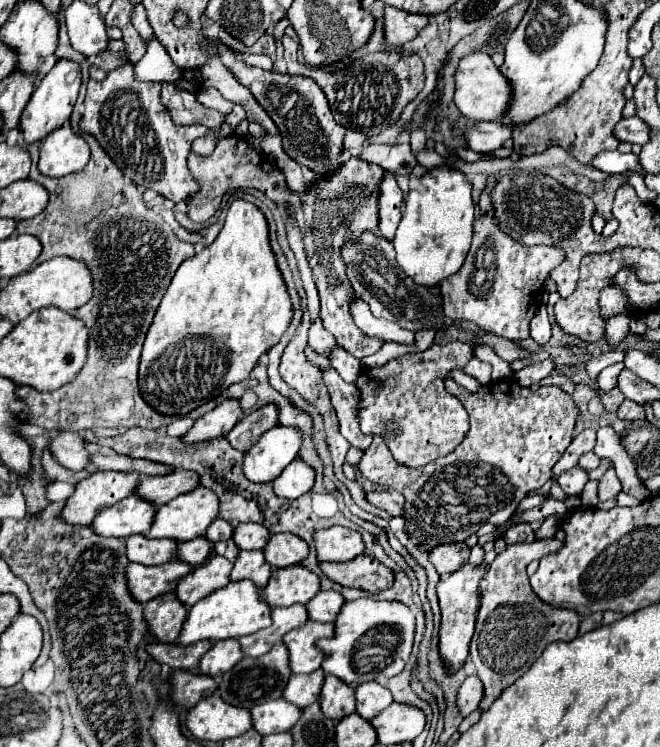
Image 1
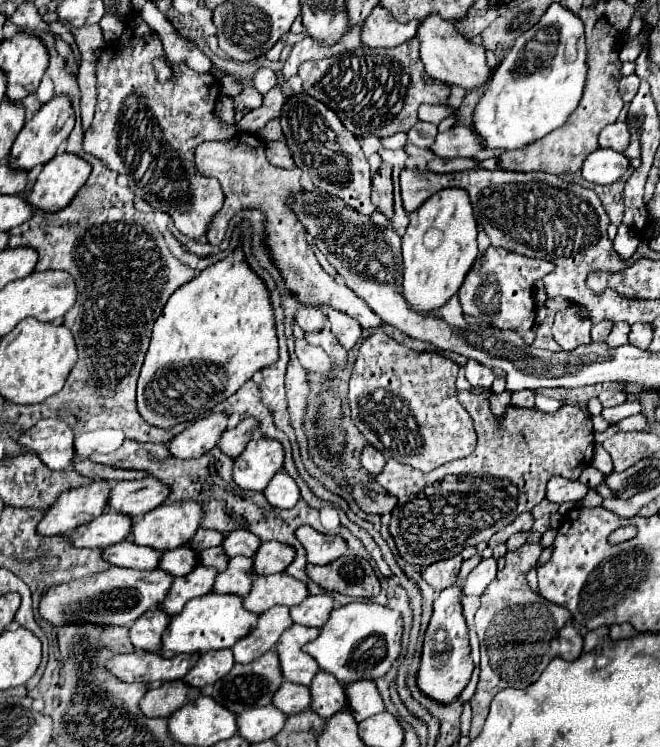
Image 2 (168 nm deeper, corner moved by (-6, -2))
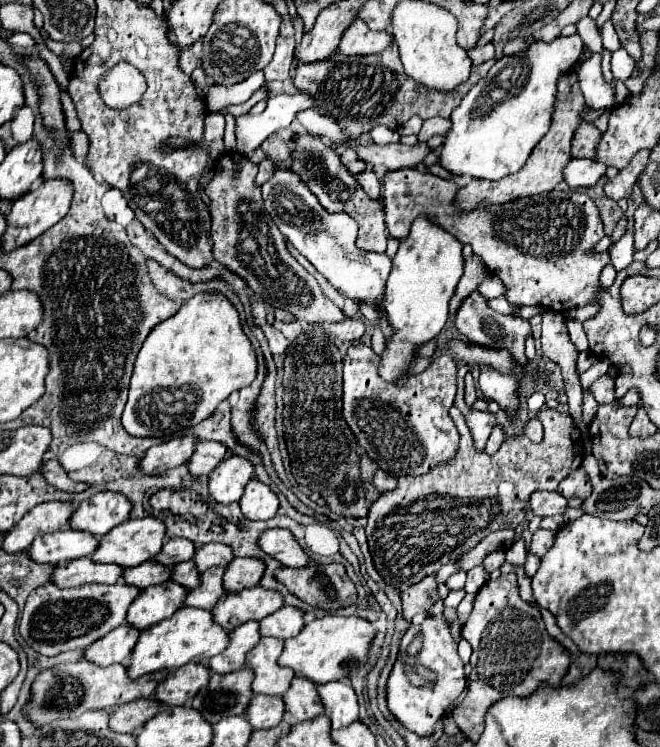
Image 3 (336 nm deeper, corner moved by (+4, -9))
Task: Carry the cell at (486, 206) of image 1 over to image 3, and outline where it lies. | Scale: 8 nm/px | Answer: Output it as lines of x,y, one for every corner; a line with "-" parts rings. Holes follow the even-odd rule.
471,255
465,261
465,273
463,273
463,277
461,277
461,281
455,289
455,295
451,297
451,303
449,303
449,313
451,315
457,313
457,309
461,307
461,301
465,297
469,297
469,293
473,293
479,287
479,283
483,281
485,275
487,275
487,269
485,269
483,261
477,255

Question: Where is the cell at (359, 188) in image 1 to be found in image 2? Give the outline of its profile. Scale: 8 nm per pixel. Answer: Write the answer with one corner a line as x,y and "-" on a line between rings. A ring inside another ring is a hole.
329,308
327,318
329,318
329,324
331,324
331,332
339,340
339,344
345,350
353,350
355,344
359,342
359,338
363,336
363,328
359,326
359,322
355,318
335,310
335,308

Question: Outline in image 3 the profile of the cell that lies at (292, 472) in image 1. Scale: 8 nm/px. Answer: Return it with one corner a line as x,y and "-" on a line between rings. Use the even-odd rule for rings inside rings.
251,479
245,485
243,497
239,499
239,507
241,513
251,521
269,521
271,517
275,517
279,509
279,501
277,495
267,485
263,485
257,479

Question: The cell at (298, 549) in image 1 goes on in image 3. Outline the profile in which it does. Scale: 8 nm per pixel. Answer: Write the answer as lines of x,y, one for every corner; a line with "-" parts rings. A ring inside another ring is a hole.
235,557
227,567
225,567
225,577
223,585
227,593
237,593
245,587
255,587
265,571
263,561
251,559
251,557

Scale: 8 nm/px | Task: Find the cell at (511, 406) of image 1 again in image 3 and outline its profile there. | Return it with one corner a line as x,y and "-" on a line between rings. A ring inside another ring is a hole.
451,407
449,413
459,431
457,457
421,477
399,477
397,489
383,493
369,507
365,533
375,569
387,585
397,589
403,589
403,583
409,587
433,575
441,565
473,549
491,531
515,529
525,521
523,509
529,495
533,491
557,491
557,485
573,471
573,461
575,469
583,461
581,439
569,413
541,411
545,437
539,445
521,435
507,439
495,455
475,451
461,411

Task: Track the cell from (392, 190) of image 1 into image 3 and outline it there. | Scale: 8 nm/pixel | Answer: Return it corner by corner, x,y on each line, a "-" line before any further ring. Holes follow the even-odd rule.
365,169
363,173
355,175
355,179
357,179
357,183
365,189
365,193
367,193
369,197
377,199
377,195
379,195
379,191
381,191
381,183
379,183
379,179
375,177
375,173
373,173
371,169

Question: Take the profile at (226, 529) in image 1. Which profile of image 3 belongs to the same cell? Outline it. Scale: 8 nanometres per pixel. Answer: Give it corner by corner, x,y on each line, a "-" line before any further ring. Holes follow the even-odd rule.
169,539
161,553
157,553
157,557
153,561
161,563
161,565
177,565
177,563
183,563
183,561
189,561
193,559
195,555
195,545
191,541
185,541
185,539

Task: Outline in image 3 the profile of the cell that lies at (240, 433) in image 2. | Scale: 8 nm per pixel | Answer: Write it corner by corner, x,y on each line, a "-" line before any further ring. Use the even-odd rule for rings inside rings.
197,441
195,453
187,463
189,473
193,477
209,475
215,469
215,465
225,457
225,453
227,453
227,447
217,441

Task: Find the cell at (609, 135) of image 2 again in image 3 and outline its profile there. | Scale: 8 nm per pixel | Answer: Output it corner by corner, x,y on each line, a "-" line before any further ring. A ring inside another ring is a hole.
581,123
577,127
577,133
573,135
573,157
579,159
593,157
599,139
601,139
601,131
593,123

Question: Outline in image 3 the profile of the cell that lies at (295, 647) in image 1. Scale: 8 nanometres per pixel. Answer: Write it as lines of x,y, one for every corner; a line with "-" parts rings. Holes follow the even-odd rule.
263,637
255,649
247,653
247,667
253,671
255,679
251,689
255,695
283,695
295,677
293,669
279,667
277,659
281,655
283,641
273,637

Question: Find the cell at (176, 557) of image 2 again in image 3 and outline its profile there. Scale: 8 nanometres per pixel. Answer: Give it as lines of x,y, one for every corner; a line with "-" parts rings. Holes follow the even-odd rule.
145,561
137,567
123,569
123,583
141,585
141,589
147,589
151,585
161,585
169,579
171,579
171,567
159,565
155,561

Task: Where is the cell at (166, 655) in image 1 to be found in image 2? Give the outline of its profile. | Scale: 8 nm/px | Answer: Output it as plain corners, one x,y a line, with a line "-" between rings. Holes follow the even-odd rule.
131,652
115,656
107,668
125,682
169,682
181,680
199,660
199,654
177,654
175,658
163,658
155,652

